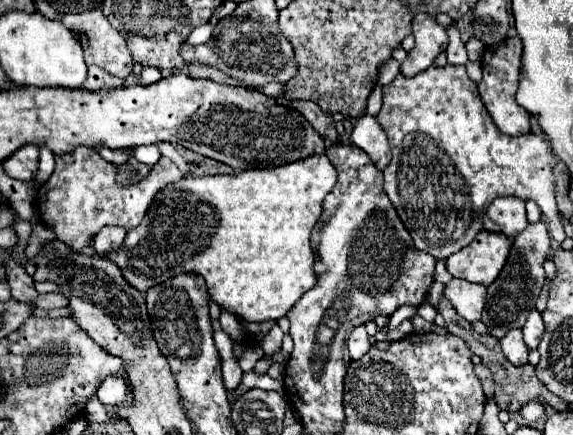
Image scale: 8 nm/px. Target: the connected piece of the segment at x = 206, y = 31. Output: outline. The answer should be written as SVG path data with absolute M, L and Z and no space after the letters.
M202 25L202 27L194 29L194 37L190 37L190 35L186 37L186 43L200 45L200 43L206 43L210 39L210 35L212 35L212 25Z

